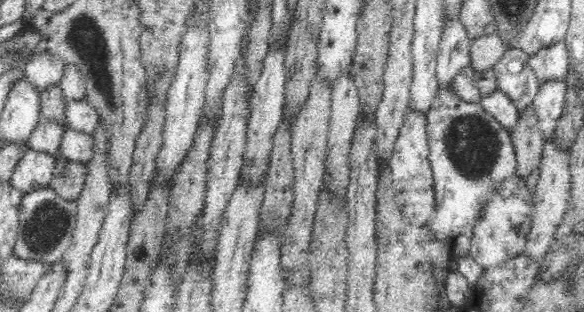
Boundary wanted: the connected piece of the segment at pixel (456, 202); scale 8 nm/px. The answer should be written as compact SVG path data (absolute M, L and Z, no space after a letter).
M451 86L439 87L426 118L435 188L435 213L429 227L436 239L443 242L443 247L449 249L451 259L456 261L457 256L469 255L475 225L484 205L504 179L516 174L512 132L487 113L481 104L460 99Z

